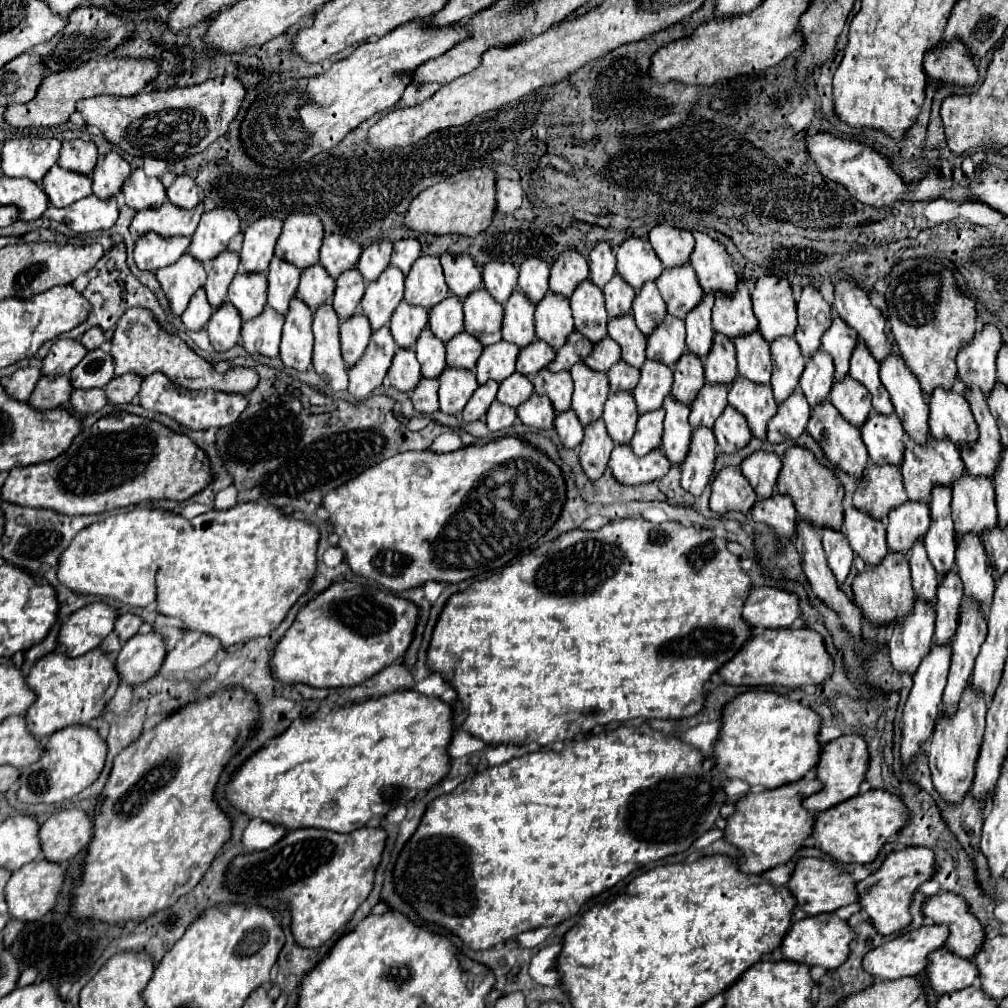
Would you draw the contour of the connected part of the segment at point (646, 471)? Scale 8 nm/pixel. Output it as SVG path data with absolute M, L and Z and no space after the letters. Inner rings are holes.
M617 445L611 453L609 467L619 483L641 485L641 483L661 479L669 471L671 463L667 457L663 457L661 449L655 449L643 457L637 457L629 445Z

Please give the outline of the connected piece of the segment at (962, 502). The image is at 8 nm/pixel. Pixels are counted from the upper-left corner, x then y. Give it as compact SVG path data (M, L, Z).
M963 473L963 479L953 487L951 501L955 533L965 535L969 531L981 535L983 529L997 525L995 491L991 479L975 479Z

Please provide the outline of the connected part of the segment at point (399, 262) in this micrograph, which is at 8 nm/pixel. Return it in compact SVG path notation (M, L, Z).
M401 239L395 241L393 245L393 255L391 255L391 265L399 267L405 275L409 273L411 265L415 259L421 255L421 243L417 239Z

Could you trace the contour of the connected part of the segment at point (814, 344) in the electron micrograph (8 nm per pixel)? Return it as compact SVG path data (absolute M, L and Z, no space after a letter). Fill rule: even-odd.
M805 285L801 291L801 299L797 301L797 319L799 325L795 329L795 341L799 343L803 355L811 357L811 353L821 347L821 335L833 321L829 303L813 285Z

